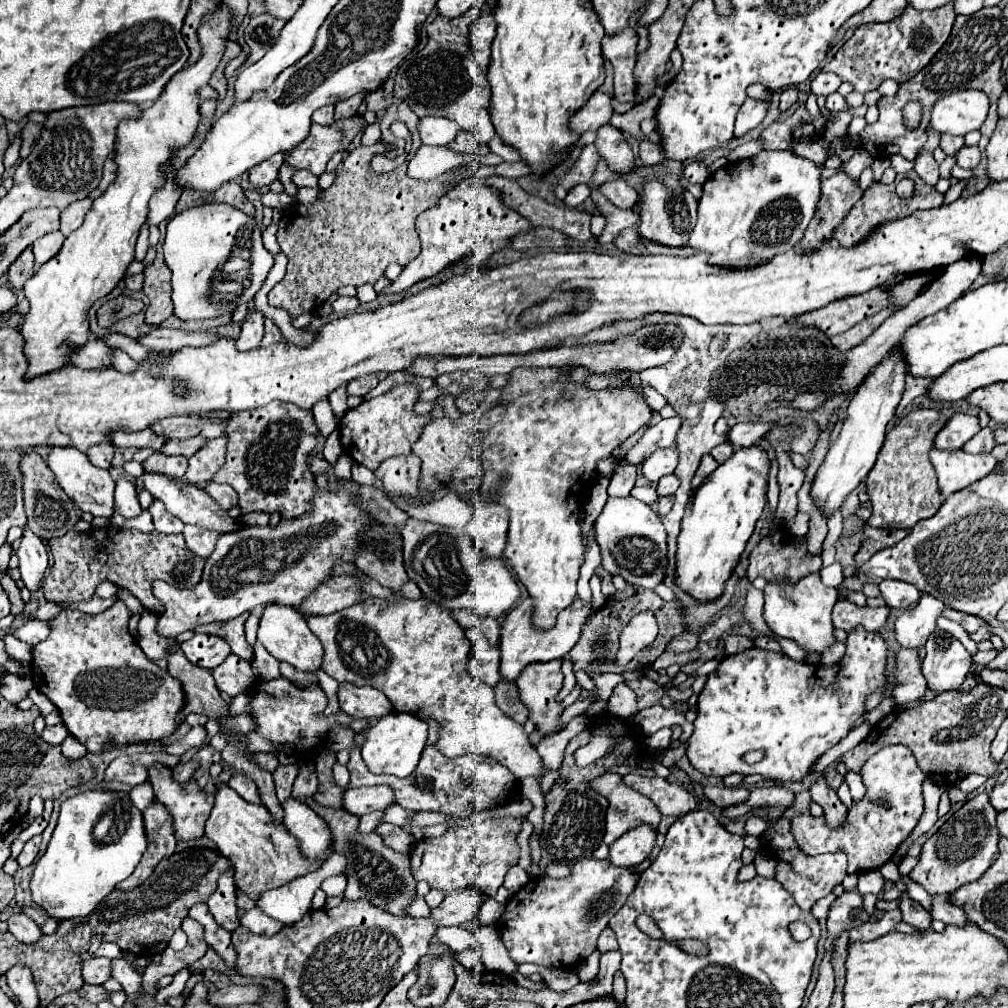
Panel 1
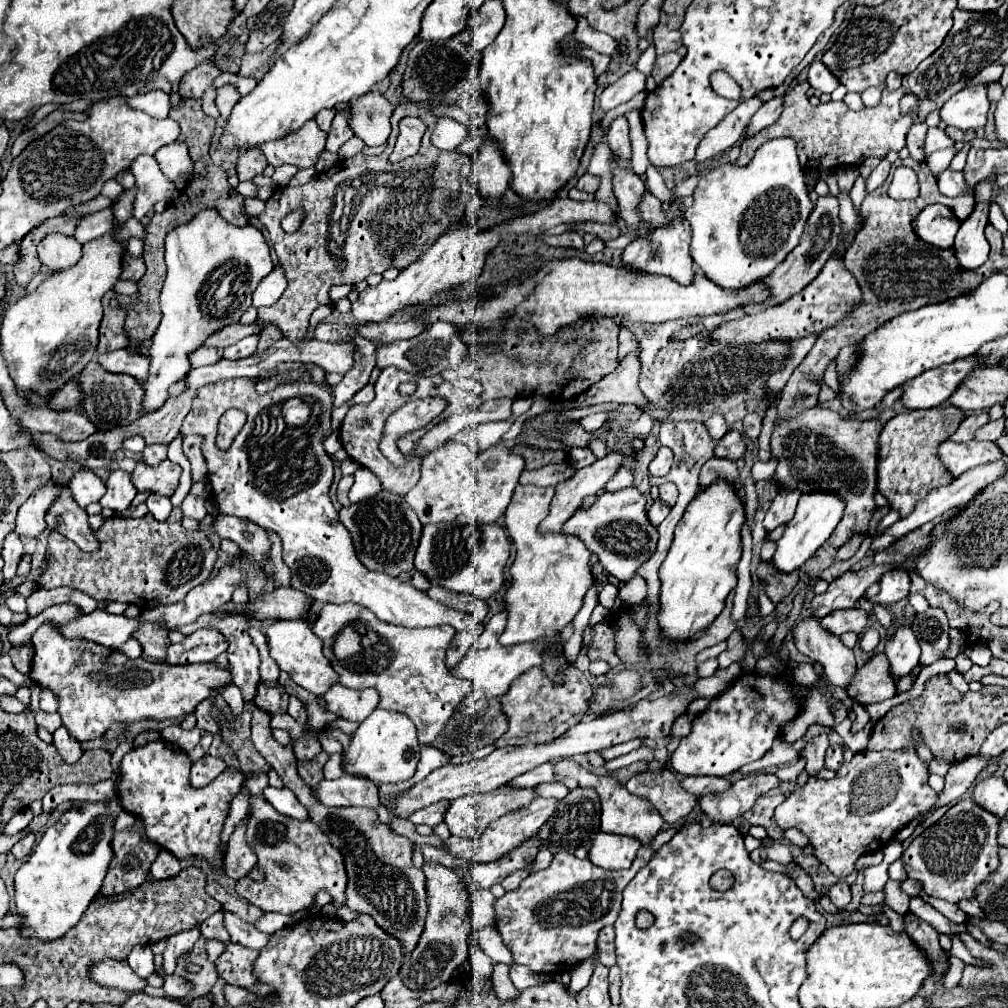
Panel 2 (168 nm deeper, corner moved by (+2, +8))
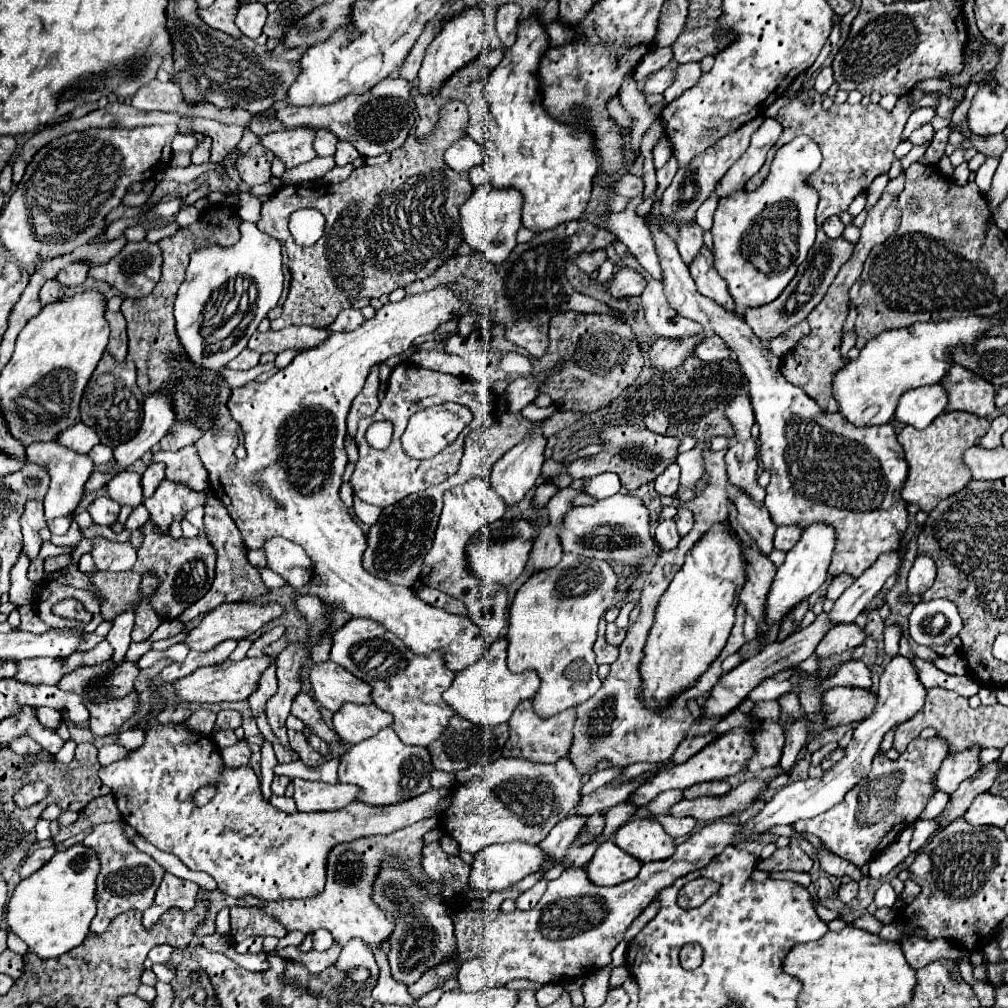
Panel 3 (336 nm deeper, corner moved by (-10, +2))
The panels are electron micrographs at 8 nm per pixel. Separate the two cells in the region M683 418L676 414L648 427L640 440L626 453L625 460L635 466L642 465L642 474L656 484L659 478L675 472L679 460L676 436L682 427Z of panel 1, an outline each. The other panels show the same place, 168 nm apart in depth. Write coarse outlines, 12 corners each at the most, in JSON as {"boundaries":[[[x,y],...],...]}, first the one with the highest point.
{"boundaries":[[[683,418],[648,427],[625,460],[638,466],[658,448],[675,445]],[[675,445],[658,448],[642,461],[650,484],[675,472],[679,452]]]}

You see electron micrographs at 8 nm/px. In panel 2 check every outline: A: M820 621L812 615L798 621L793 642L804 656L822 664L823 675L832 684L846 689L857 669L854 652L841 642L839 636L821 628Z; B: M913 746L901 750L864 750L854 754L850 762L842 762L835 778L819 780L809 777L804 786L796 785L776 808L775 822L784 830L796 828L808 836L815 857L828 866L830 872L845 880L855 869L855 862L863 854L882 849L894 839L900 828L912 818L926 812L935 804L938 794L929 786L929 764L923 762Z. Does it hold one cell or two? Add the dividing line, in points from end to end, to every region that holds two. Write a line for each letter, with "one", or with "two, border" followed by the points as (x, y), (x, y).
A: one
B: one

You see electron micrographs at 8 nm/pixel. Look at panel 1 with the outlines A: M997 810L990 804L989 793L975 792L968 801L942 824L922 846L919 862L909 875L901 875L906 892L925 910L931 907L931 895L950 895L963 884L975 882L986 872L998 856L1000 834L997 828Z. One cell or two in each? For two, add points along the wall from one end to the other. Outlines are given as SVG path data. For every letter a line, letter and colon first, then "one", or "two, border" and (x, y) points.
A: two, border (908, 876), (921, 885), (930, 895)

